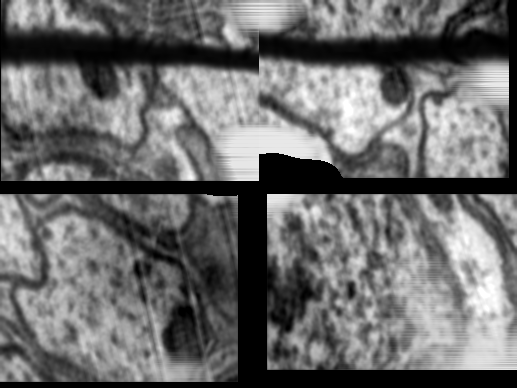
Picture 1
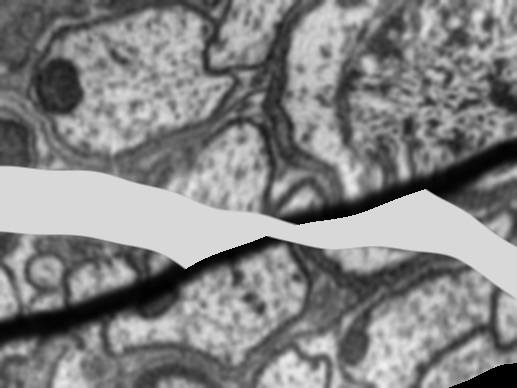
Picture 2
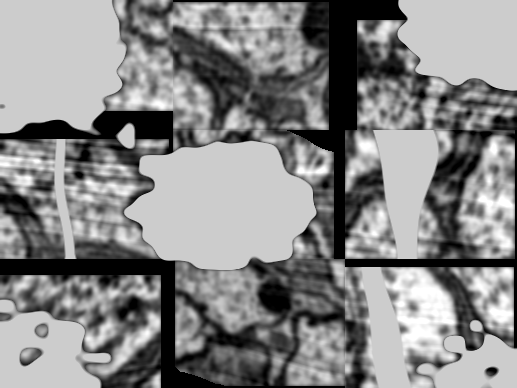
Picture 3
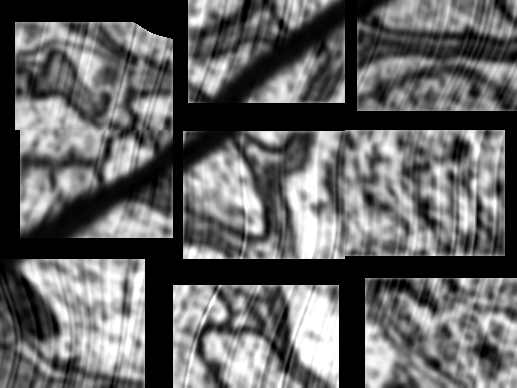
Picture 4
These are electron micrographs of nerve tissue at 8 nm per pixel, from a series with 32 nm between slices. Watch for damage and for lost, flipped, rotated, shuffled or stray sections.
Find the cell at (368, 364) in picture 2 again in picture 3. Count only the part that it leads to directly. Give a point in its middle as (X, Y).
(232, 290)

